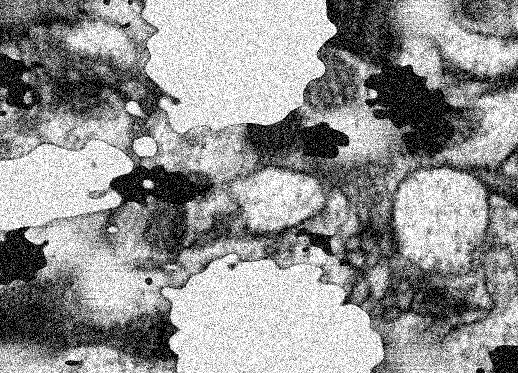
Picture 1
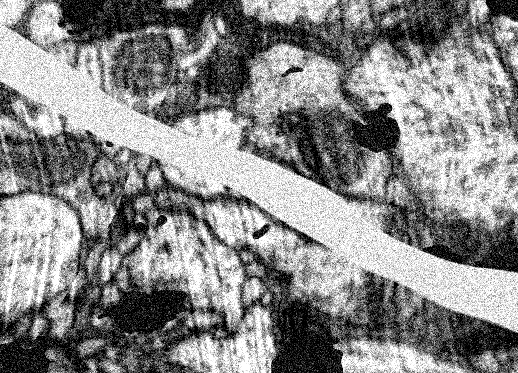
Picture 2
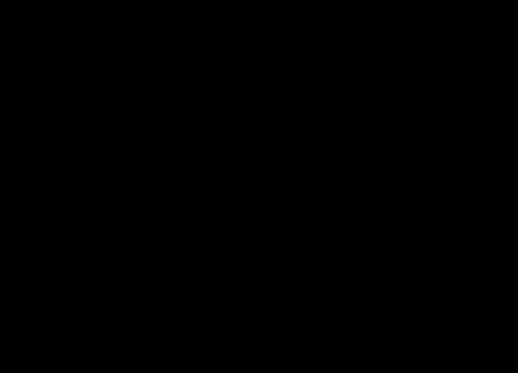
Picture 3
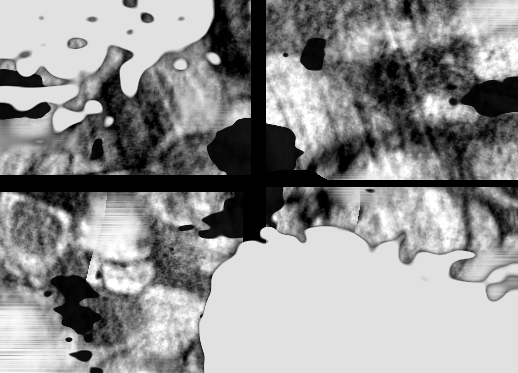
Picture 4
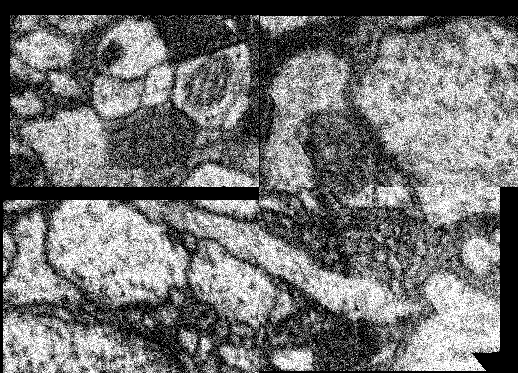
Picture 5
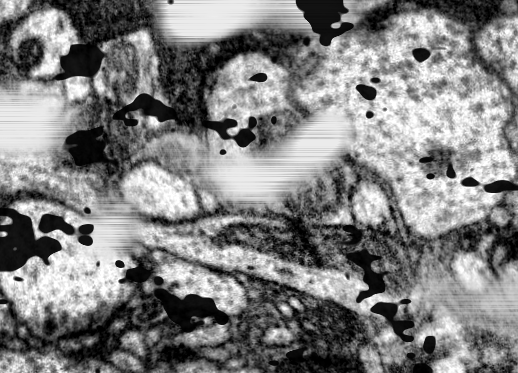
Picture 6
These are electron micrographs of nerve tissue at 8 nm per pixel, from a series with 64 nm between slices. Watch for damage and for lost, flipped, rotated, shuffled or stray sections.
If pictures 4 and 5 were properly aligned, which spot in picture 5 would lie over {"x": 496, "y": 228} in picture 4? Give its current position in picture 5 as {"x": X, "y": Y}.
{"x": 18, "y": 228}

